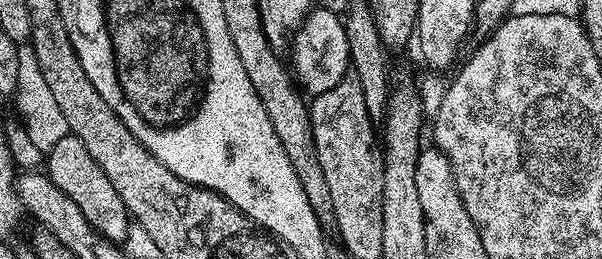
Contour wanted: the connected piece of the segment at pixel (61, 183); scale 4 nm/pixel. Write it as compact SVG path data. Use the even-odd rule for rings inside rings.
M74 135L58 139L52 149L47 150L46 157L52 160L52 166L46 169L48 178L59 189L66 191L74 203L82 203L82 215L86 215L93 227L95 227L107 241L122 243L128 237L130 228L130 214L124 205L124 200L118 195L114 183L104 174L104 169L90 155L86 149L86 143Z

